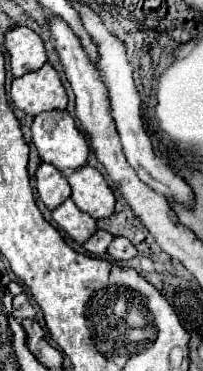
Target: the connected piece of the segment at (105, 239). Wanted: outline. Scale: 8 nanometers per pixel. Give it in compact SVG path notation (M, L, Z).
M97 230L89 242L85 242L85 250L95 254L95 256L101 256L101 258L107 258L107 248L109 244L113 242L113 234L107 232L107 230Z

